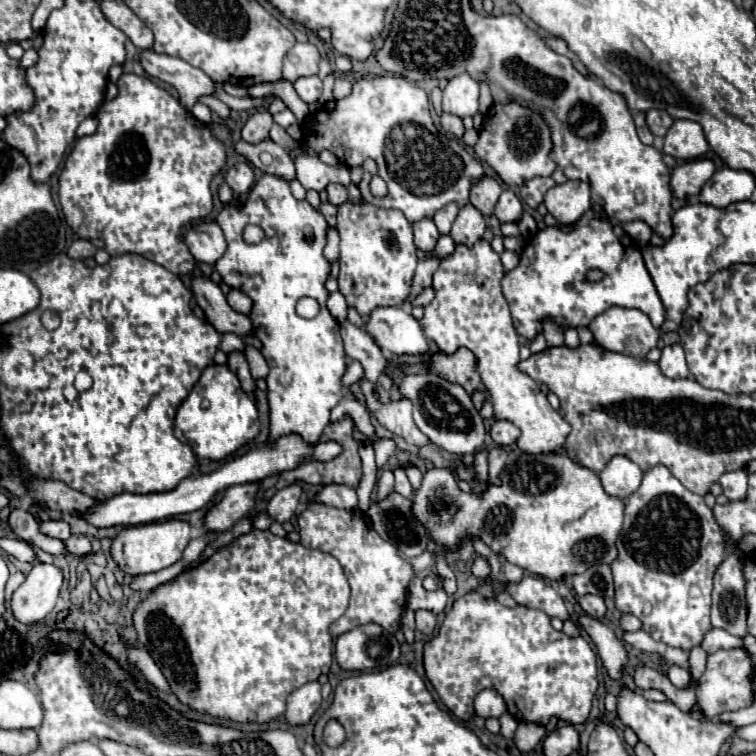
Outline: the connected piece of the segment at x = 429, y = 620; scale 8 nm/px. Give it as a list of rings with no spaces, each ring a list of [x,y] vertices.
[[[416,611],[416,629],[424,635],[432,635],[436,629],[436,615],[430,611]]]

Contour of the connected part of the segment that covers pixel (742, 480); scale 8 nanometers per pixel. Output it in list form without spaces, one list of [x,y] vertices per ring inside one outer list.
[[[744,469],[722,473],[722,477],[720,477],[720,487],[722,487],[722,493],[724,493],[730,501],[740,501],[740,499],[746,497],[748,473],[746,473]]]

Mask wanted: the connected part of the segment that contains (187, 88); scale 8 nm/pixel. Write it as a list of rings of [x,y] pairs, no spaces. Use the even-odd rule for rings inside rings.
[[[148,49],[148,51],[142,51],[140,63],[148,76],[174,85],[186,109],[192,109],[198,97],[212,95],[216,89],[216,83],[202,69],[192,67],[182,59]]]

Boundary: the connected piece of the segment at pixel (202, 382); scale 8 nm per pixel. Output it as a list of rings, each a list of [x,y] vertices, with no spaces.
[[[210,365],[204,369],[190,395],[178,407],[174,433],[180,441],[188,443],[198,457],[220,461],[260,433],[258,409],[242,391],[238,377],[226,365]]]

